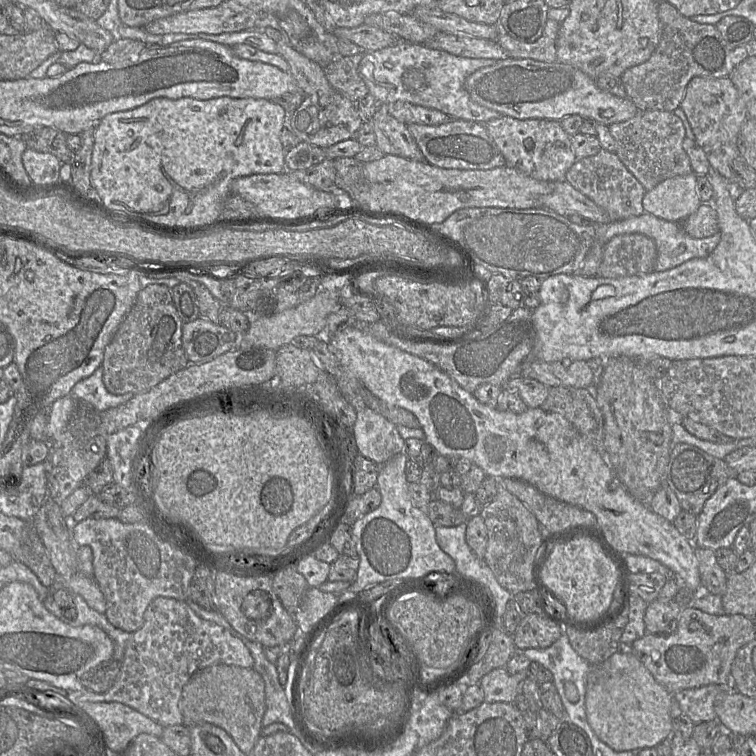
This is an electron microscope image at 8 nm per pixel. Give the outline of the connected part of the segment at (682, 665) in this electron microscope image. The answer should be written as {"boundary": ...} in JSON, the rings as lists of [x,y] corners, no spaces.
{"boundary":[[[684,607],[671,634],[646,633],[631,645],[631,652],[654,679],[671,694],[712,684],[731,682],[731,668],[738,651],[755,639],[752,619],[738,614],[712,615]]]}

